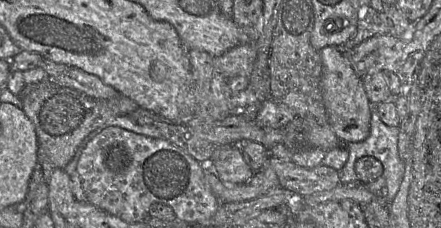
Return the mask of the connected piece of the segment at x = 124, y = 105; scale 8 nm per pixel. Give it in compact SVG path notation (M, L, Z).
M52 79L39 83L21 97L22 110L35 127L39 147L58 169L65 169L91 133L110 119L129 115L139 108L135 101L124 95L95 99L79 90L62 87Z

